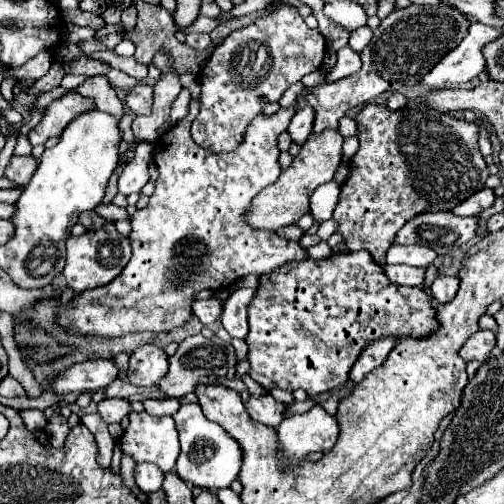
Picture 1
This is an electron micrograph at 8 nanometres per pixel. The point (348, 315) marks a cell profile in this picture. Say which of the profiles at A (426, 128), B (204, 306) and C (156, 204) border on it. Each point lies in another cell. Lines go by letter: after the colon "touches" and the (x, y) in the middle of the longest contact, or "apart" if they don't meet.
A: touches (369, 253)
B: apart
C: touches (282, 265)

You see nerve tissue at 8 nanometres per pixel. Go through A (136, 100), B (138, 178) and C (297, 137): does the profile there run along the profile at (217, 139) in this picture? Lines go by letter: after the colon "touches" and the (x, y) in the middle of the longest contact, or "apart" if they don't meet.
A: apart
B: apart
C: apart

